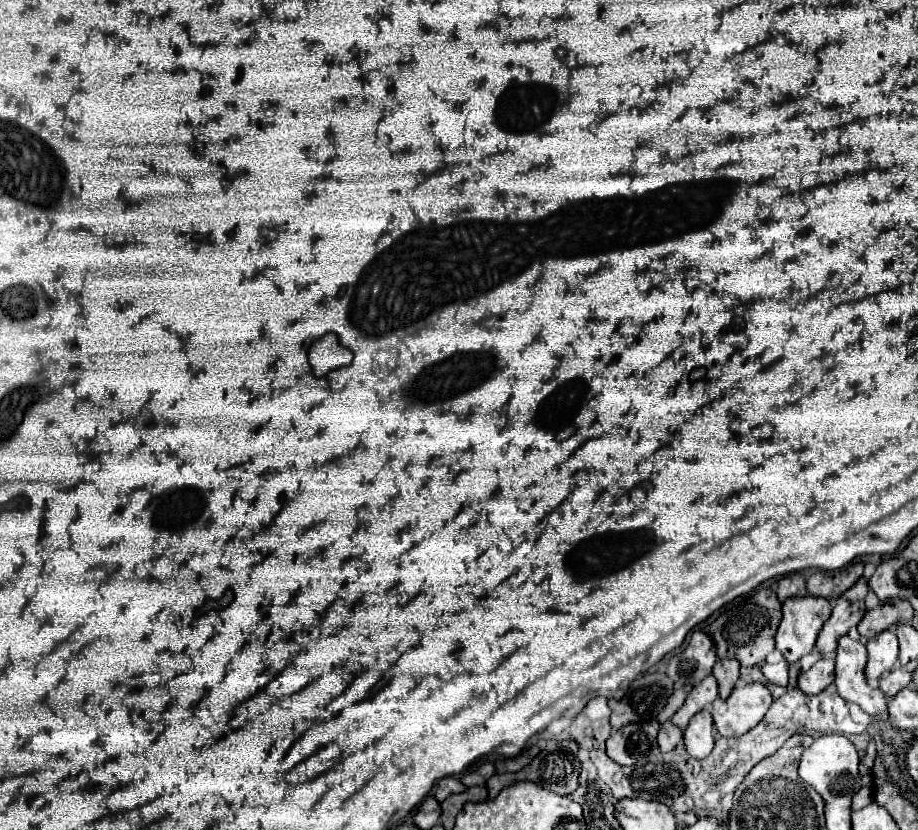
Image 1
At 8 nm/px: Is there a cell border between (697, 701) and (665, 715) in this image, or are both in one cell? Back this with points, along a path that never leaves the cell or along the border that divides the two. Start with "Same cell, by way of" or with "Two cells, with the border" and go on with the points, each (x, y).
Two cells, with the border (671, 720), (671, 717), (683, 706), (683, 703), (685, 703), (687, 697), (689, 696), (689, 693)

